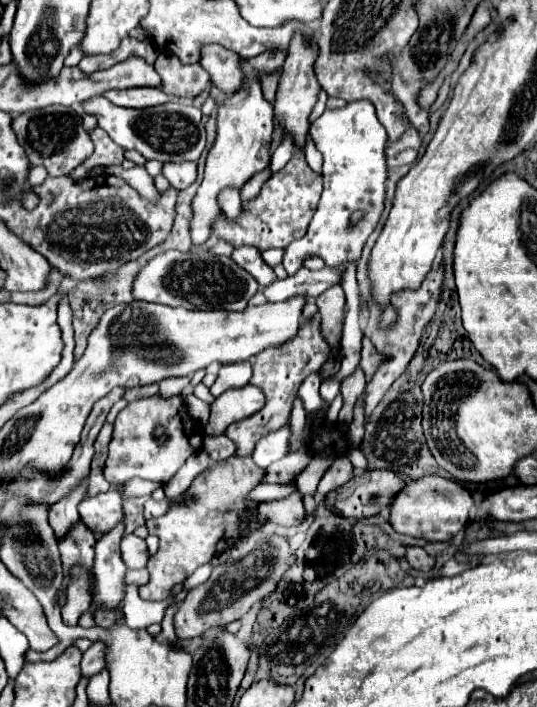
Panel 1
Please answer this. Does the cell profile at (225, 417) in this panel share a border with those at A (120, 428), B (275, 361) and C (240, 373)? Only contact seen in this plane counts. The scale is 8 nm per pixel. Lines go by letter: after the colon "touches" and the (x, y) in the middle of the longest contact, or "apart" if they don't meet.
A: touches (201, 433)
B: touches (253, 412)
C: touches (232, 388)

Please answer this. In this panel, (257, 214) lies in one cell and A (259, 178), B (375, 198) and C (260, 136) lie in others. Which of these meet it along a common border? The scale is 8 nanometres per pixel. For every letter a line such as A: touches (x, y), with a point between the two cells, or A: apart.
A: touches (259, 190)
B: touches (312, 217)
C: touches (212, 223)

